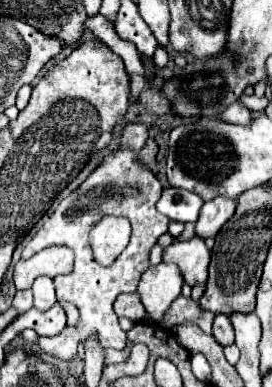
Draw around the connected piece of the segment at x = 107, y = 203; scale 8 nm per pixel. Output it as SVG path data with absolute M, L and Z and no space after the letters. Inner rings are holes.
M141 122L127 124L123 128L121 136L121 148L113 154L107 156L95 170L93 174L75 190L71 192L57 210L49 216L49 220L43 224L43 228L33 236L33 240L23 248L21 258L27 260L33 254L39 252L39 248L47 248L53 244L69 246L75 252L75 266L73 272L61 278L55 278L55 290L57 290L57 300L67 300L79 308L81 320L77 328L67 326L61 334L53 338L39 338L39 348L47 352L49 356L55 358L73 358L77 354L79 342L85 342L85 338L91 332L99 334L101 346L103 348L123 348L125 346L125 332L117 324L117 314L113 312L113 302L121 292L135 292L139 278L149 266L149 250L151 246L159 240L161 234L167 232L169 218L159 214L155 210L155 204L162 194L161 182L155 178L151 170L147 170L143 164L135 162L137 160L137 150L145 146L145 126ZM107 214L117 214L129 218L133 226L131 240L123 254L111 264L111 266L101 266L95 262L91 246L89 246L89 228L101 220L101 216Z

